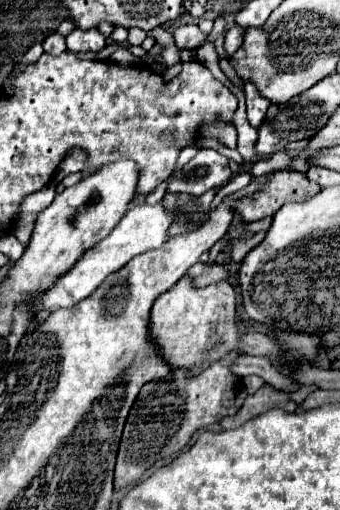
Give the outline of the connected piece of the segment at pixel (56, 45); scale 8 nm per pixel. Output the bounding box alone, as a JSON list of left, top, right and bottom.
[42,33,66,57]

